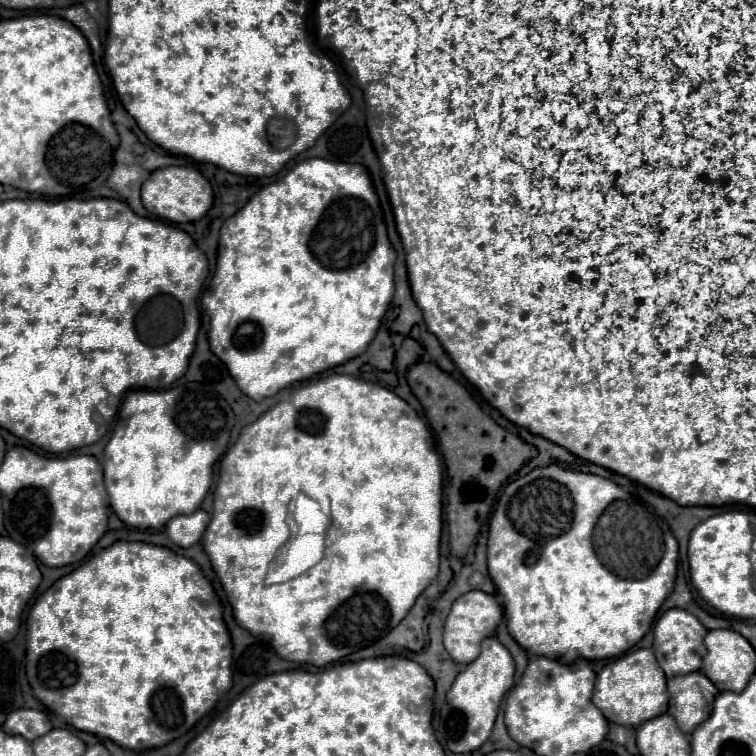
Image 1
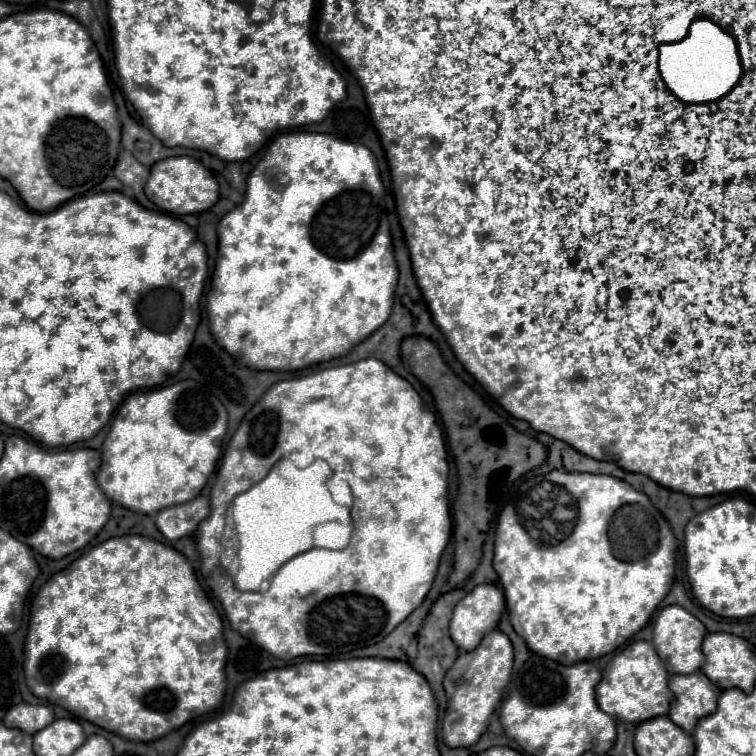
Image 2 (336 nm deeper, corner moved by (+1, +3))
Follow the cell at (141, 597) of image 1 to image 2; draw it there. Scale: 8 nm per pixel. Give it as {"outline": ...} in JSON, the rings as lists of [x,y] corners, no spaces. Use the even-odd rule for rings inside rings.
{"outline":[[[122,535],[122,537],[112,537],[96,547],[92,547],[88,553],[78,557],[72,565],[66,569],[58,571],[52,575],[44,587],[34,595],[32,599],[32,617],[28,625],[28,635],[26,635],[26,659],[24,659],[24,675],[30,691],[40,697],[48,699],[50,703],[56,703],[64,709],[68,709],[72,715],[86,719],[110,733],[116,733],[120,737],[126,737],[130,741],[142,741],[150,743],[154,739],[164,737],[166,733],[182,727],[186,721],[206,715],[214,711],[224,697],[226,691],[226,677],[224,677],[224,665],[226,665],[226,641],[222,635],[222,621],[218,617],[218,611],[206,597],[204,589],[200,587],[188,559],[172,549],[170,545],[164,545],[160,541],[154,541],[150,537],[142,535]]]}

